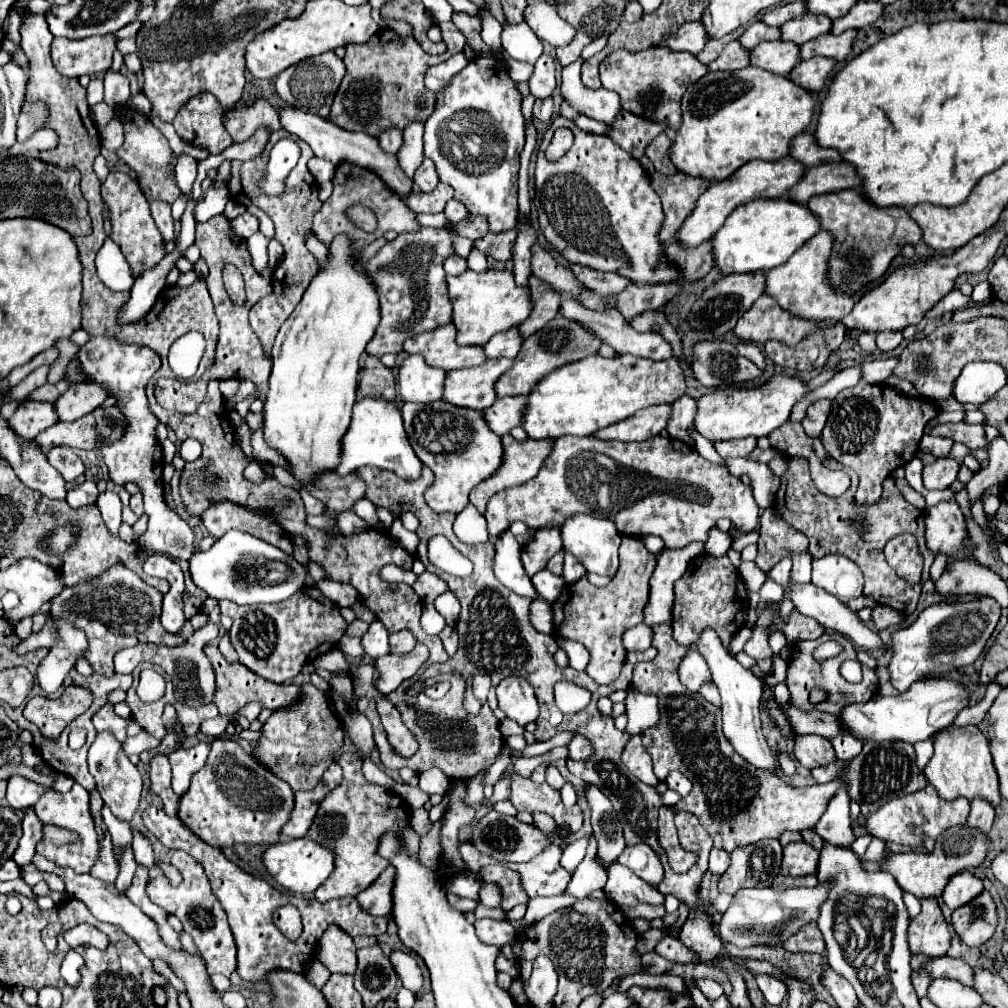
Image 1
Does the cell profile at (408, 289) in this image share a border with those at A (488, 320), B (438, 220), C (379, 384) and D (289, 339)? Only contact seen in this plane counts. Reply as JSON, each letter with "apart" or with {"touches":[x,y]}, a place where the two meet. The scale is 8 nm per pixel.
{"A":{"touches":[449,298]},"B":{"touches":[432,226]},"C":{"touches":[372,355]},"D":{"touches":[379,306]}}

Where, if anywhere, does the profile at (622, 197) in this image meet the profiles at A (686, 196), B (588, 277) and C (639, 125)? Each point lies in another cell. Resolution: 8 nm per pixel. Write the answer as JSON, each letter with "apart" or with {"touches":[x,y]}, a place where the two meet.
{"A":{"touches":[661,208]},"B":{"touches":[600,270]},"C":{"touches":[621,147]}}

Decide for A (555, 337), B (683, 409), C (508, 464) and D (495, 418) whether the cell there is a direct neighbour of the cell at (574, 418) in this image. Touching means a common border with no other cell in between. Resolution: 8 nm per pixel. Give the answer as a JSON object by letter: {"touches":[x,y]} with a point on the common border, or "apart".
{"A":{"touches":[556,368]},"B":{"touches":[678,398]},"C":{"touches":[540,440]},"D":{"touches":[524,410]}}

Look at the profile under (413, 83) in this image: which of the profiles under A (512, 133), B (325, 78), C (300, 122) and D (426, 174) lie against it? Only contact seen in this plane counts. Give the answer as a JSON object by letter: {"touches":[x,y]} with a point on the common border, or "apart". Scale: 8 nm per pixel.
{"A":{"touches":[433,111]},"B":{"touches":[338,88]},"C":{"touches":[352,130]},"D":"apart"}

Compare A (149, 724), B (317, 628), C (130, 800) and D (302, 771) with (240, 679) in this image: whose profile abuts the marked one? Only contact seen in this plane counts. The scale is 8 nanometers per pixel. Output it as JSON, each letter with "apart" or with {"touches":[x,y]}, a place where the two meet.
{"A":"apart","B":{"touches":[261,676]},"C":"apart","D":{"touches":[292,704]}}

